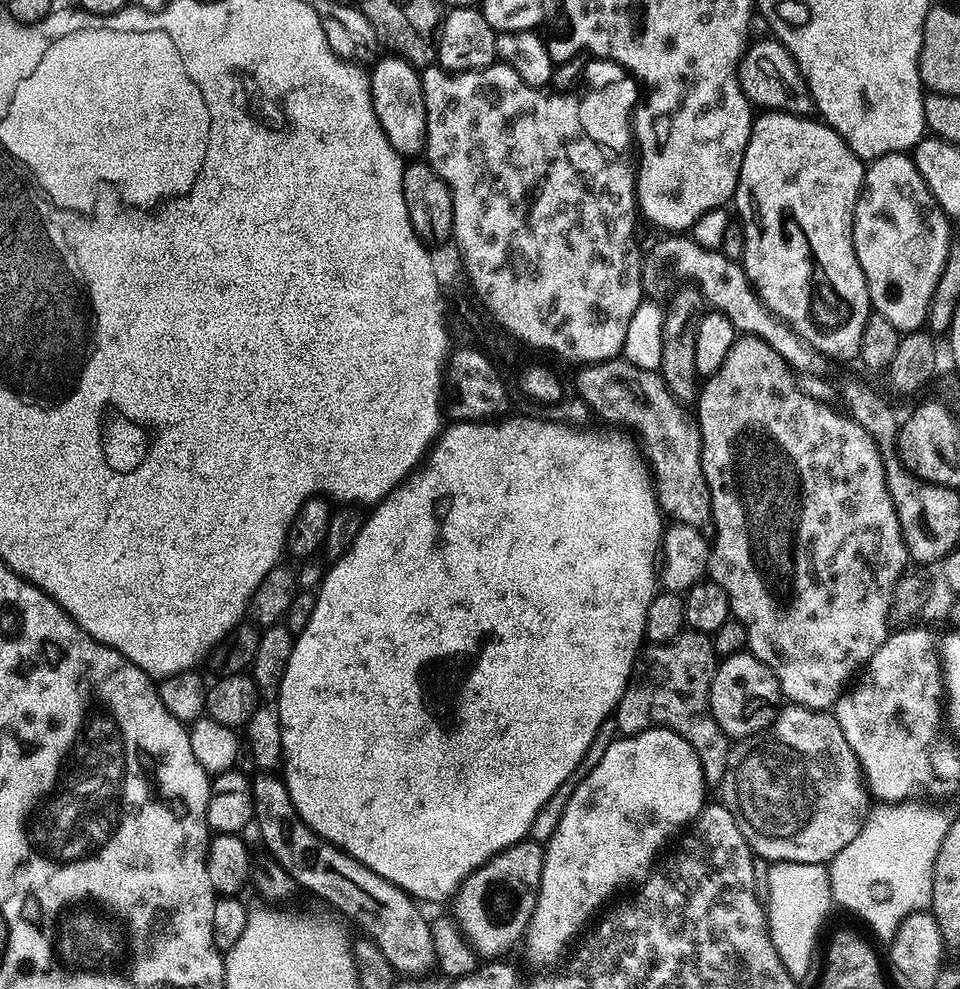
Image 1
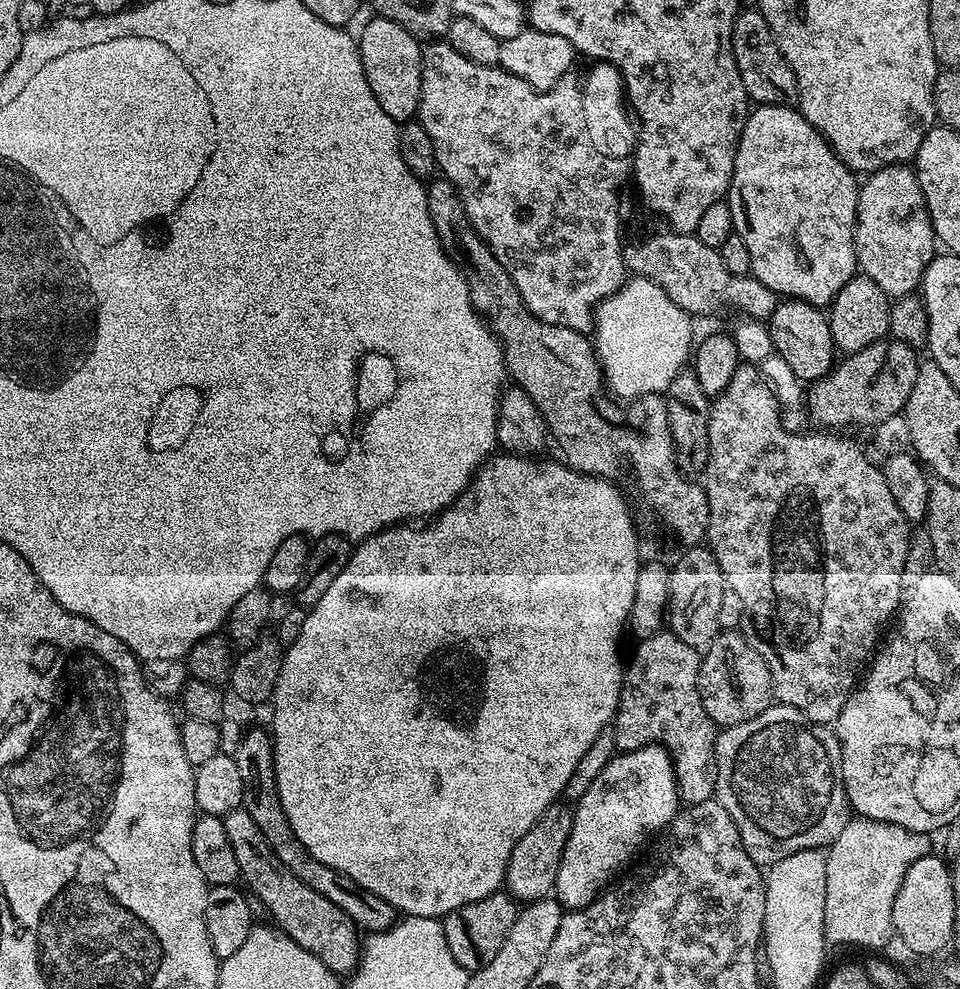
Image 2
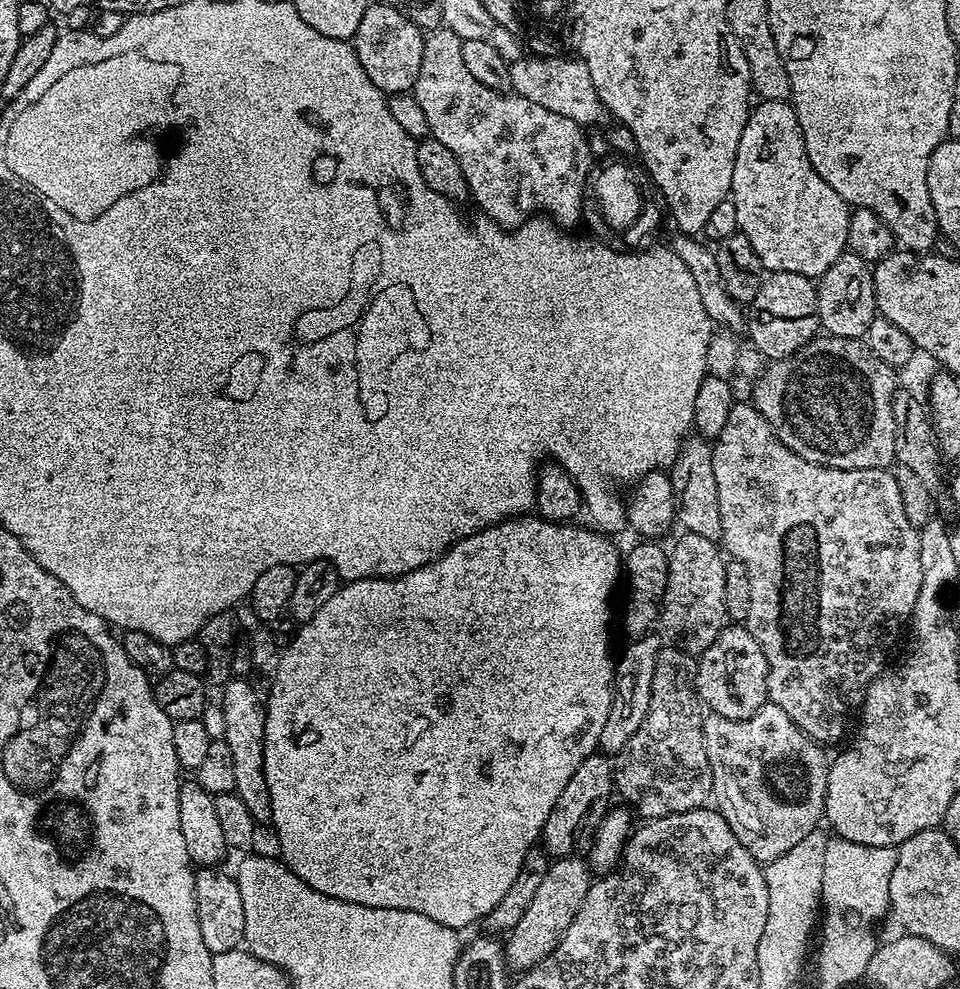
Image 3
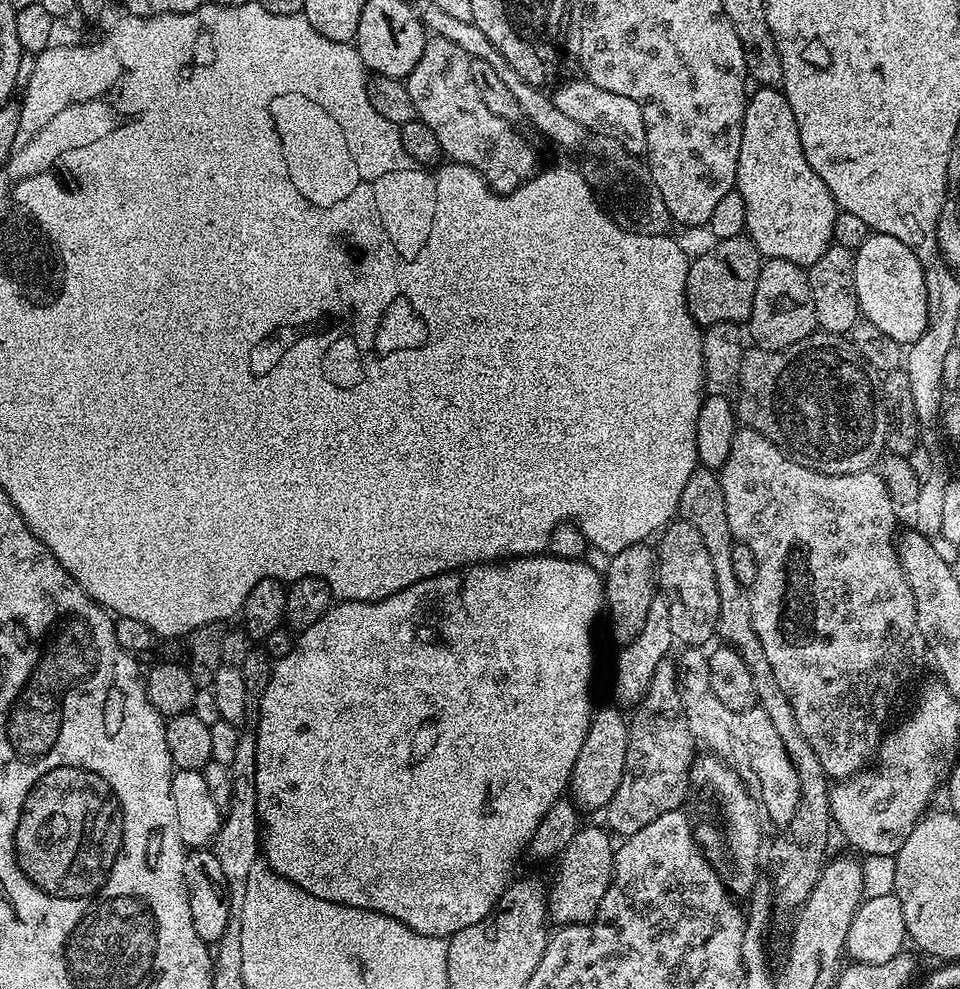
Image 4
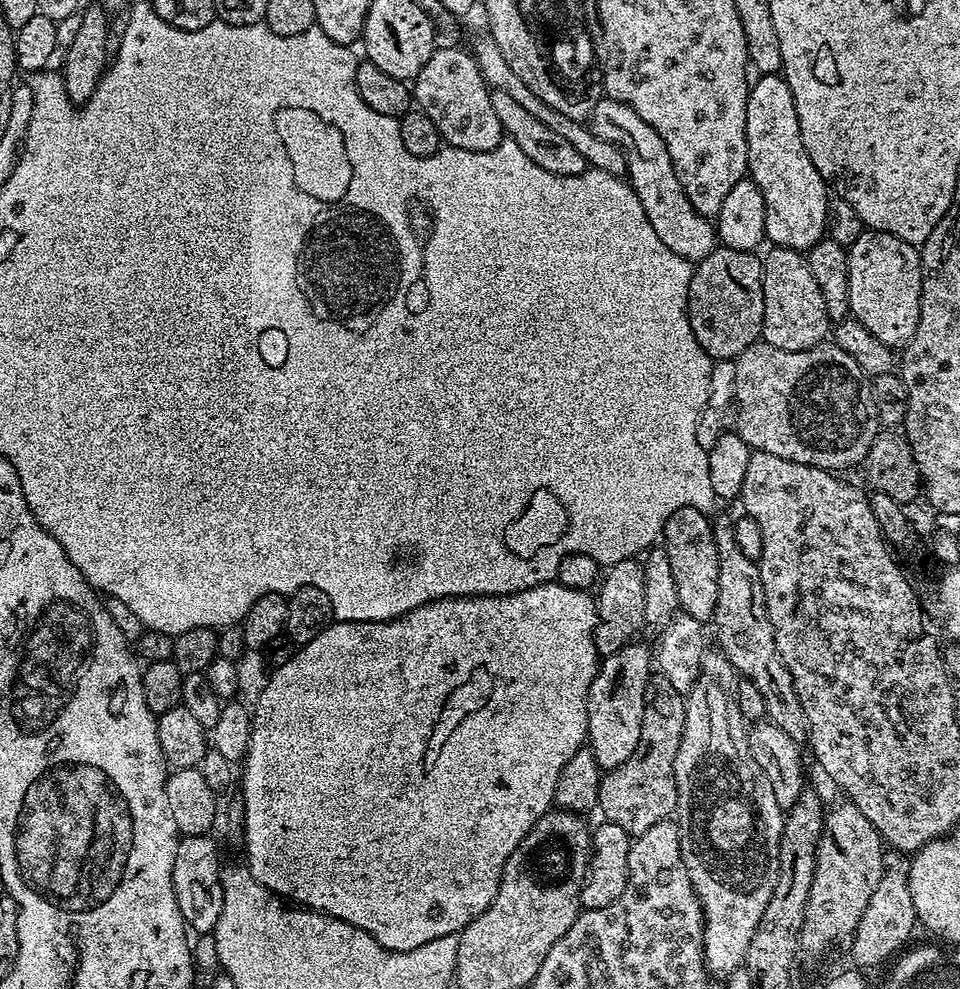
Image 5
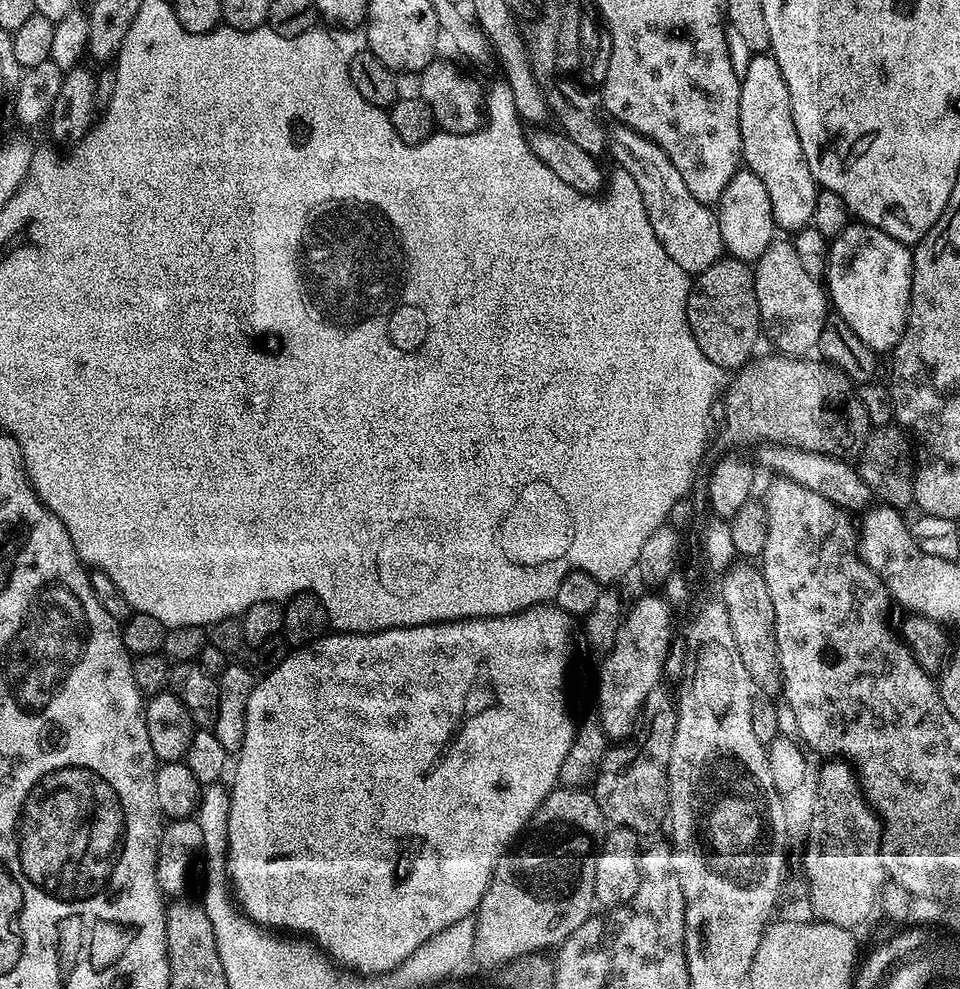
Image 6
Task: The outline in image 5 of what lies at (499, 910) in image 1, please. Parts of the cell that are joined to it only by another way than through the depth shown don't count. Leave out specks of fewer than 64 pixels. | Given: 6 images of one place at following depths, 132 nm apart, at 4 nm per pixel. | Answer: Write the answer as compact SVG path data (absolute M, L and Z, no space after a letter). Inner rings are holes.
M629 642L614 654L603 657L588 691L588 739L586 746L594 754L601 770L622 766L642 738L642 714L650 673L654 668L654 652L644 644Z

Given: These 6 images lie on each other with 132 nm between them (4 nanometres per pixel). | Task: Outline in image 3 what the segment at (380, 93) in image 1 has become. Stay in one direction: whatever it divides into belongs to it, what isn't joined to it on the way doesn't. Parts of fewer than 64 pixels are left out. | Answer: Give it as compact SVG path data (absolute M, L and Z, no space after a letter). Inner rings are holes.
M382 2L369 3L366 14L362 14L362 22L358 22L356 35L350 43L358 54L358 62L366 70L370 82L378 86L385 94L411 92L418 78L418 70L422 66L422 50L425 33L406 14L394 10L394 6L386 6Z

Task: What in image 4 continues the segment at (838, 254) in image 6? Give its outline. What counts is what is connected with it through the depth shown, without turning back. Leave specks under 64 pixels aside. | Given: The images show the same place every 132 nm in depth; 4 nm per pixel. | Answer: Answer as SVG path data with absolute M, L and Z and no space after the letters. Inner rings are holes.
M872 232L862 242L862 246L855 249L856 273L856 297L860 303L860 314L863 319L874 322L878 330L883 330L894 342L905 346L912 345L925 330L927 330L927 296L926 282L923 280L922 267L919 266L914 250L898 238L890 238L890 234Z

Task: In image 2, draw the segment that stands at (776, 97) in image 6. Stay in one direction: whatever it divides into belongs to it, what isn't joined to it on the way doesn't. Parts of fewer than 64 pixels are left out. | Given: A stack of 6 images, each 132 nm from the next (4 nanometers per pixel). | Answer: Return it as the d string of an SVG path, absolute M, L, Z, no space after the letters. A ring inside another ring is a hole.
M762 104L753 107L748 113L748 121L744 123L744 129L738 142L738 150L734 158L734 170L732 181L728 187L726 197L730 210L732 211L732 227L735 235L746 242L746 250L750 250L751 275L756 277L758 282L775 292L780 298L795 298L805 300L808 304L821 310L827 309L832 300L850 278L857 275L858 265L856 262L856 207L860 197L860 184L857 173L847 168L838 158L838 154L828 145L828 139L817 130L814 125L795 107L787 104Z

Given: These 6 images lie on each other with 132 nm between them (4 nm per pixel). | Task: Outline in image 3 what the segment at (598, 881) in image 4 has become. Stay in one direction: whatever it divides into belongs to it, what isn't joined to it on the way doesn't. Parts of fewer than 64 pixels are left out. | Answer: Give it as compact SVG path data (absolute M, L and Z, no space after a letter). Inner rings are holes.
M571 855L553 859L549 863L538 891L530 901L530 907L522 913L522 918L518 918L518 926L507 933L503 943L504 958L509 969L527 970L542 962L542 958L546 958L546 954L550 954L550 950L558 946L570 922L574 922L574 914L578 914L578 906L582 906L582 898L586 898L590 883L590 872L585 861L576 859L575 855Z

